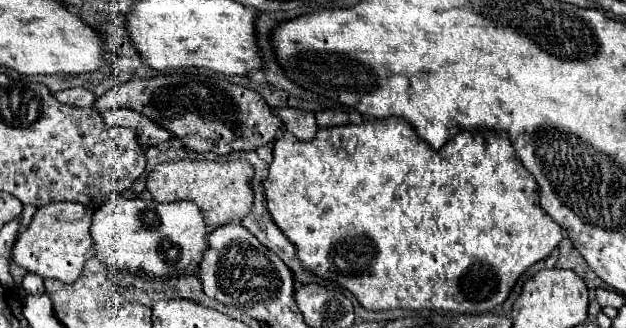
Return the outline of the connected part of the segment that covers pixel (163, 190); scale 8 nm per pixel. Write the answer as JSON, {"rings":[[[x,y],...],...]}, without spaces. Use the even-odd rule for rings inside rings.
{"rings":[[[179,159],[179,161],[165,161],[159,163],[145,179],[147,191],[159,203],[173,203],[173,201],[195,201],[201,209],[203,219],[209,231],[231,223],[235,217],[243,219],[249,215],[253,207],[253,191],[249,181],[253,177],[253,167],[247,161],[193,161],[193,159]]]}

